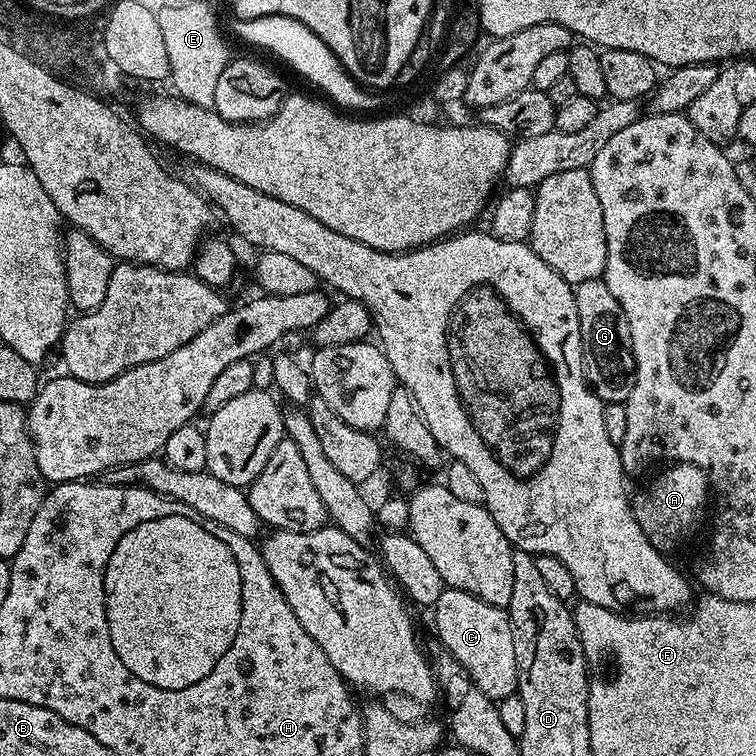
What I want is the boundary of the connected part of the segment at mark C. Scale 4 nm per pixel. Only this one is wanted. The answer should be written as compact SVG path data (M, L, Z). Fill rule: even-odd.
M445 587L442 598L434 605L436 612L436 632L439 643L443 644L456 661L470 674L470 678L491 700L499 701L513 695L517 691L516 655L514 654L514 634L508 613L498 606L490 606L490 602L482 602L482 598L474 598L474 594L466 594L457 588Z

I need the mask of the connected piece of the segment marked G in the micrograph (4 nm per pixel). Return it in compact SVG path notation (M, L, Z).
M601 278L575 285L574 302L578 306L584 379L588 381L588 387L605 404L627 402L630 390L634 390L636 359L630 342L630 322L626 322L626 314L622 314L618 298L610 294L610 286L606 286L606 282Z

